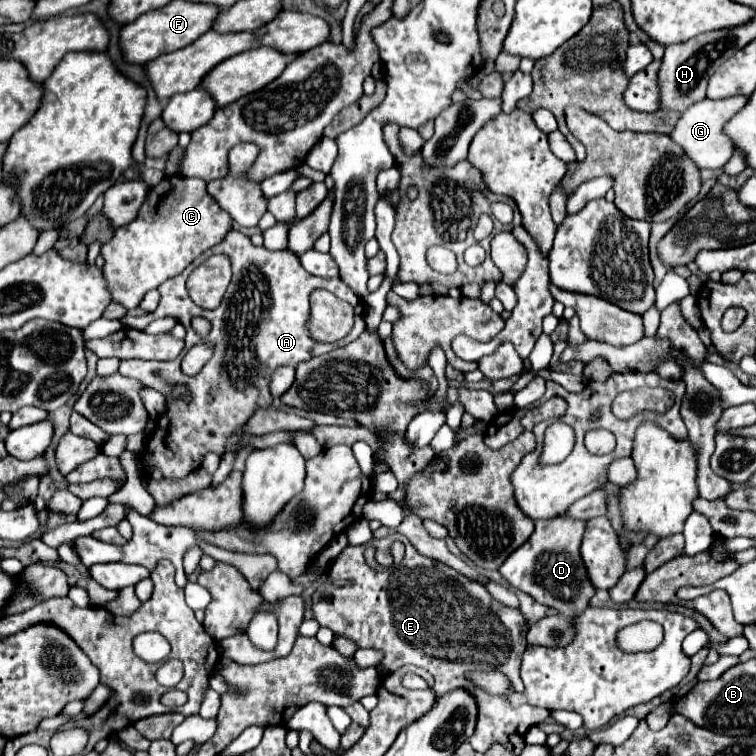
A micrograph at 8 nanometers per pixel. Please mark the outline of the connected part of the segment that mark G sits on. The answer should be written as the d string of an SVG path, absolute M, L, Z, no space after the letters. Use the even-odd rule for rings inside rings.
M733 96L733 98L725 98L725 100L701 100L697 104L693 104L677 122L675 130L671 132L671 138L689 154L689 158L699 166L699 168L723 168L729 158L733 156L735 148L733 148L733 140L729 140L729 136L725 136L723 126L747 104L749 98L745 96Z

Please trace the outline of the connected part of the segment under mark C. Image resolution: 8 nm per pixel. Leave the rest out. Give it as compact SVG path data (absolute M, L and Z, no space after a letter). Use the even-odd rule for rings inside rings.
M167 176L155 188L149 188L145 204L137 218L113 232L111 240L101 248L105 258L105 280L113 294L113 302L125 308L137 308L149 290L161 282L181 274L199 254L217 246L233 228L233 218L209 198L205 180Z

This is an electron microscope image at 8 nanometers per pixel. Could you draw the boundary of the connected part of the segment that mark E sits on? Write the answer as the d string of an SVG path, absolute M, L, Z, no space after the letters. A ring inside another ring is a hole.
M401 540L407 548L403 562L397 568L373 570L363 560L365 544L361 546L347 546L339 558L331 564L329 574L331 578L337 576L337 584L323 580L313 594L313 614L321 626L331 628L335 634L345 634L347 638L355 640L359 648L379 648L385 652L383 666L391 672L403 664L415 664L425 668L435 678L435 694L445 694L453 688L471 688L467 680L467 672L487 672L499 670L503 672L511 688L515 692L523 692L523 682L519 676L519 666L523 650L527 646L527 626L525 618L519 610L507 608L493 600L487 592L487 586L481 580L471 580L457 570L421 556L409 540Z

